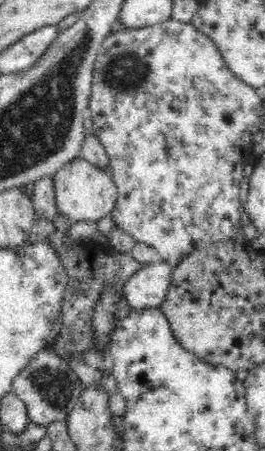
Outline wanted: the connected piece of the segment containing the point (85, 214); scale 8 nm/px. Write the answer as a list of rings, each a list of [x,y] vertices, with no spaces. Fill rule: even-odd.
[[[80,157],[64,165],[54,176],[57,211],[74,222],[98,221],[114,209],[117,202],[117,188],[112,173],[98,170]]]

